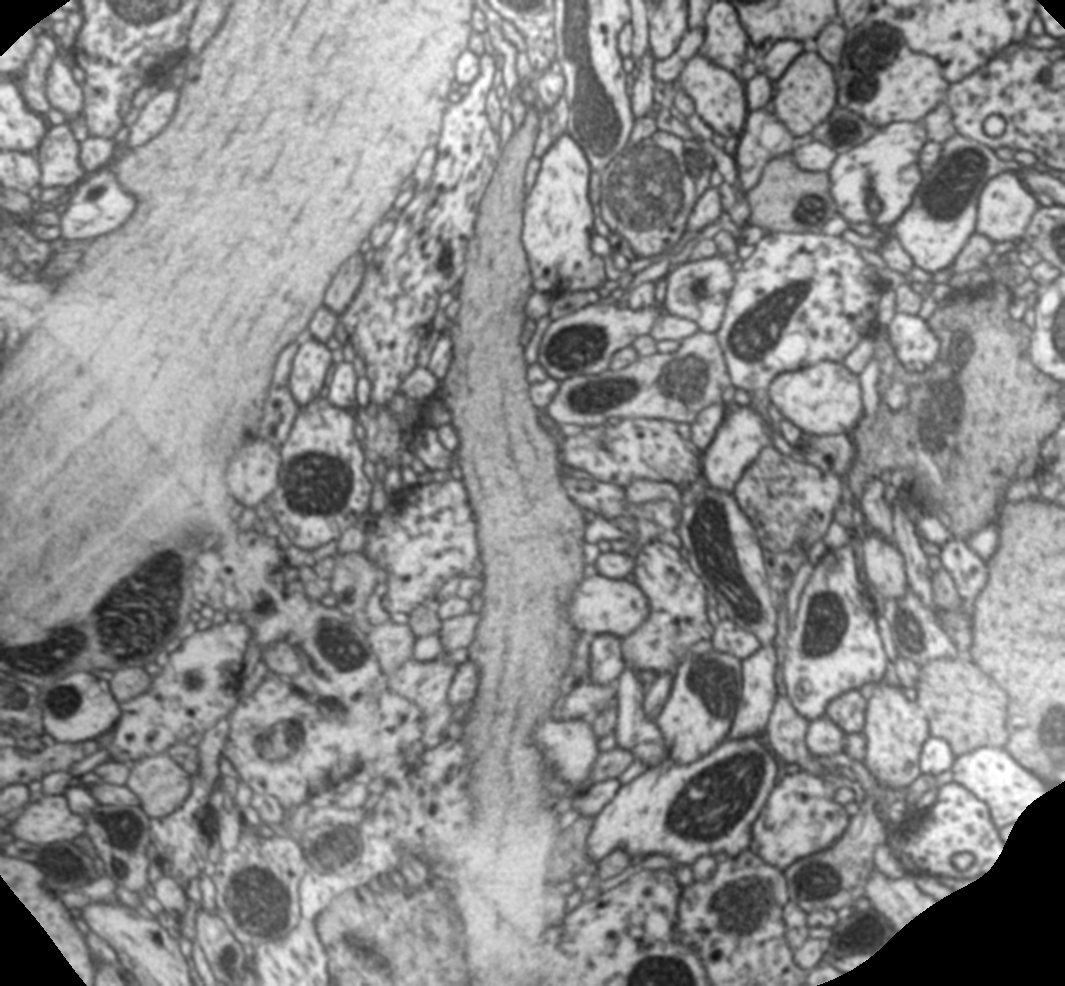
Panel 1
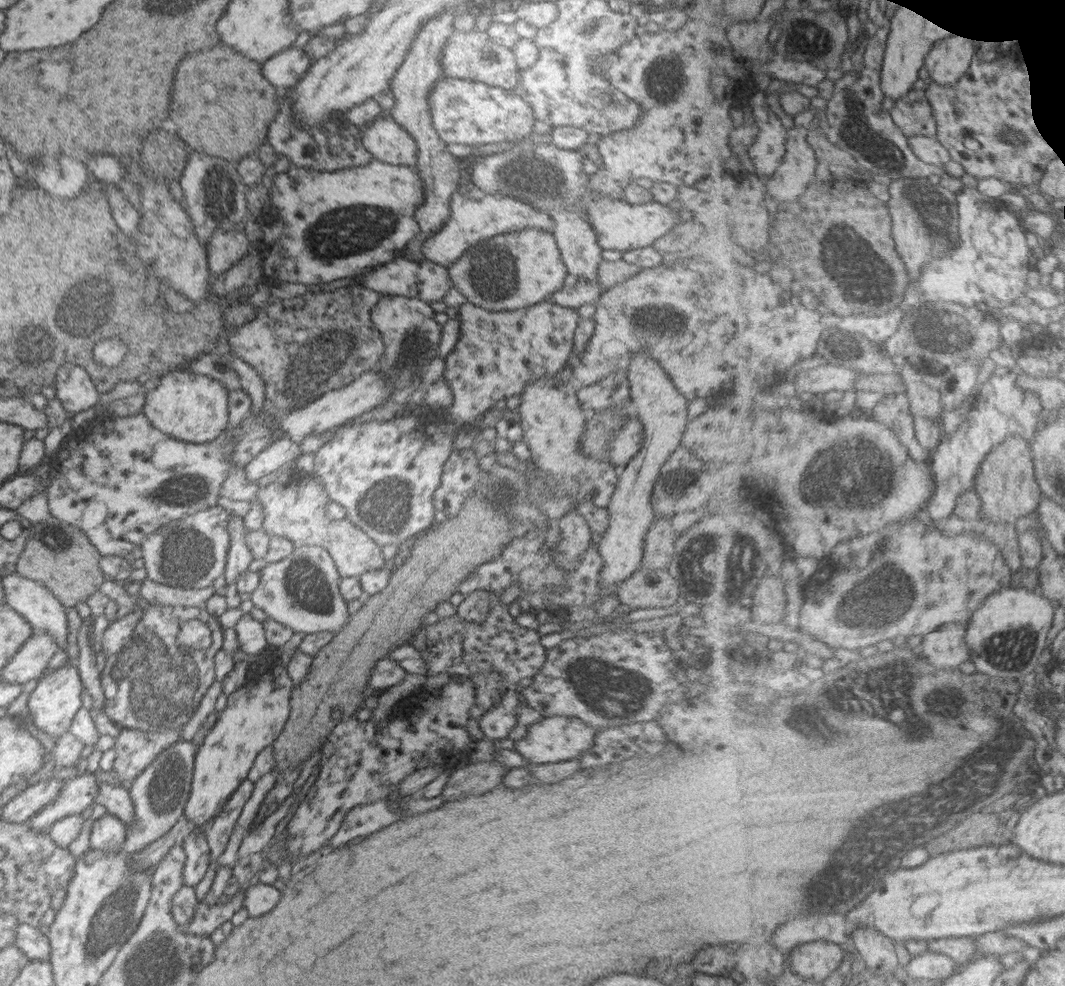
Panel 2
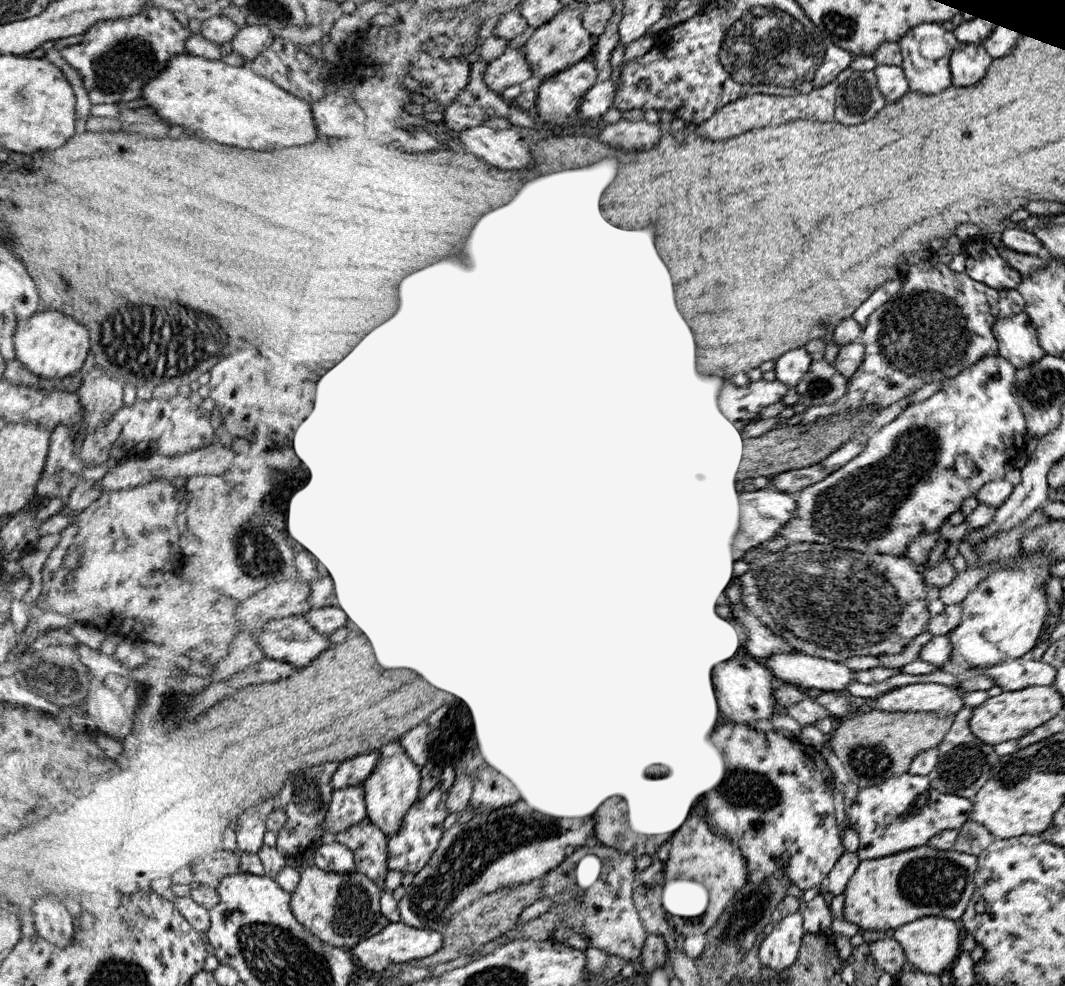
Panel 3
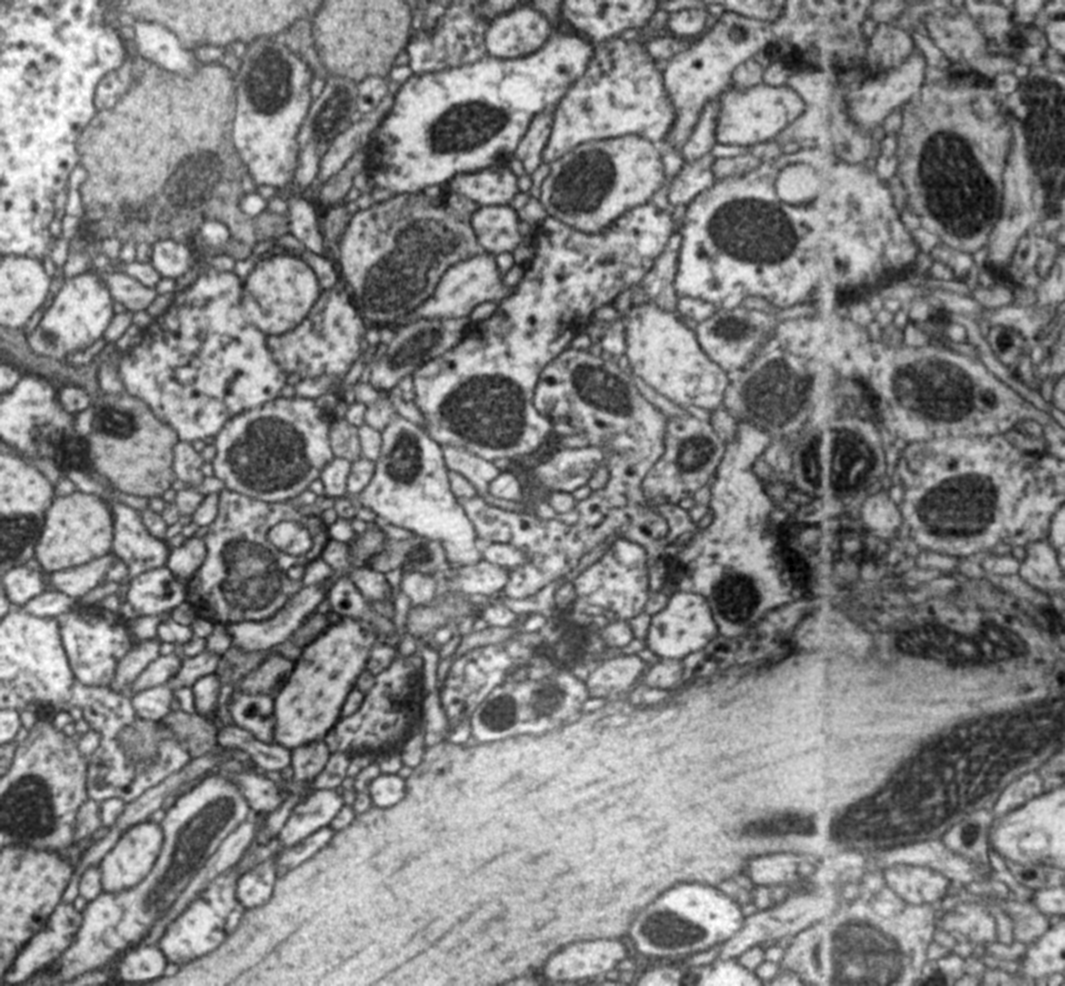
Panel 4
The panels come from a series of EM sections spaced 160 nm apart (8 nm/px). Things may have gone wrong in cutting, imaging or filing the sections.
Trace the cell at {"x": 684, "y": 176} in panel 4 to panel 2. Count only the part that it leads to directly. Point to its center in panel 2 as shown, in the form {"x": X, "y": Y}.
{"x": 575, "y": 291}

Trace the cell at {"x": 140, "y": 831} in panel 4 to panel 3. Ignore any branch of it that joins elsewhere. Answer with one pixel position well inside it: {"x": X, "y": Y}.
{"x": 1052, "y": 306}

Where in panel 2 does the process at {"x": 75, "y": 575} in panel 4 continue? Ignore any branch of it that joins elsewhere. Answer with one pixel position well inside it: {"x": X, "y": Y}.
{"x": 32, "y": 660}

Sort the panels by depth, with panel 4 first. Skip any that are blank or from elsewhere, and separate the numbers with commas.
4, 2, 1, 3

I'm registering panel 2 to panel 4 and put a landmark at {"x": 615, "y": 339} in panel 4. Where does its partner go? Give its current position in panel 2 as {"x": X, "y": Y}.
{"x": 528, "y": 435}

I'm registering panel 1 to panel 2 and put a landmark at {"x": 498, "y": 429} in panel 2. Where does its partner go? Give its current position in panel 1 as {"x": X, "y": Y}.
{"x": 595, "y": 564}

